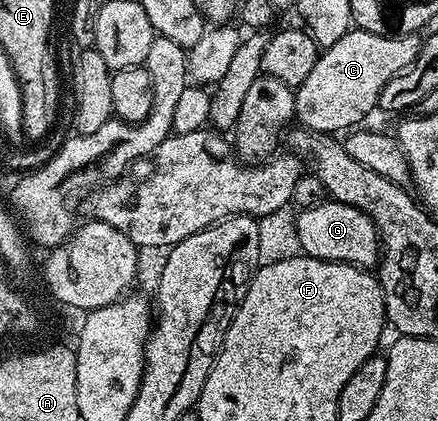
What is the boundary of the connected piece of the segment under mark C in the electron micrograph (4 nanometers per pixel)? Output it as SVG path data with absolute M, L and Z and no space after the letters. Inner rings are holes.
M353 28L345 36L341 36L341 40L337 40L337 44L326 47L320 53L317 64L313 64L313 72L309 72L309 76L305 76L305 80L295 90L295 118L298 125L305 130L316 130L322 134L330 134L332 136L338 135L338 130L342 132L350 131L352 128L358 127L362 118L367 118L371 113L376 113L379 105L379 97L381 96L381 88L385 88L385 84L389 84L389 80L393 80L393 76L397 76L409 64L413 64L413 60L419 55L419 44L421 38L419 34L374 34L373 32L365 32L358 28Z

